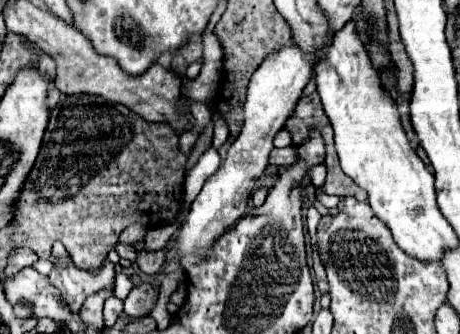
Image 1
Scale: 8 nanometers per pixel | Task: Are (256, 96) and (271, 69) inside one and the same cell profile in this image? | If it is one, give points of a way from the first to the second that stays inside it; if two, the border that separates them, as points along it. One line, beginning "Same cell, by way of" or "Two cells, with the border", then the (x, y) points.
Same cell, by way of (268, 83)

